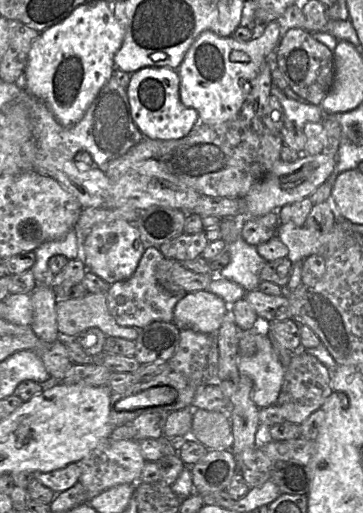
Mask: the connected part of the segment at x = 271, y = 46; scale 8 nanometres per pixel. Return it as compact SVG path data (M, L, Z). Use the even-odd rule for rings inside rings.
M272 21L266 25L264 33L257 39L247 42L235 40L232 36L221 37L212 31L204 31L187 51L179 69L180 77L180 100L188 108L197 111L199 120L203 124L220 124L238 117L245 103L255 78L262 69L262 65L269 55L276 51L280 41L280 26L278 21ZM234 51L245 53L249 57L247 62L232 62L230 55Z

